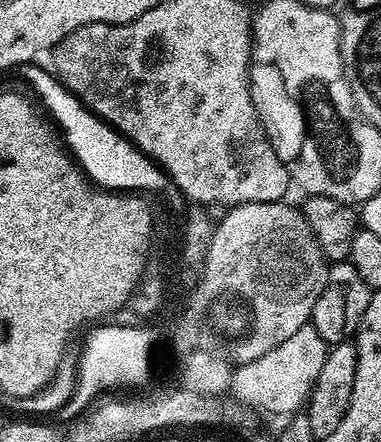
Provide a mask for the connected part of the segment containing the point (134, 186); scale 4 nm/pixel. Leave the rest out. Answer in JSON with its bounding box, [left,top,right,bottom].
[17,63,170,192]

